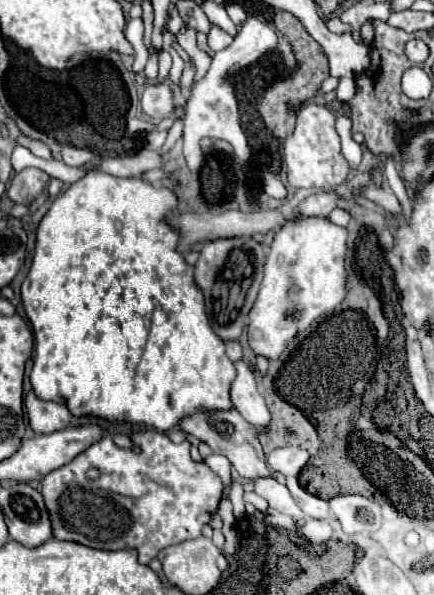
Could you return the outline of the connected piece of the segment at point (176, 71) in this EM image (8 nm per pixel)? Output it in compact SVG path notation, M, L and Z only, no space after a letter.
M173 47L168 48L168 52L172 57L172 66L169 72L169 78L180 87L180 79L184 69L184 61Z

